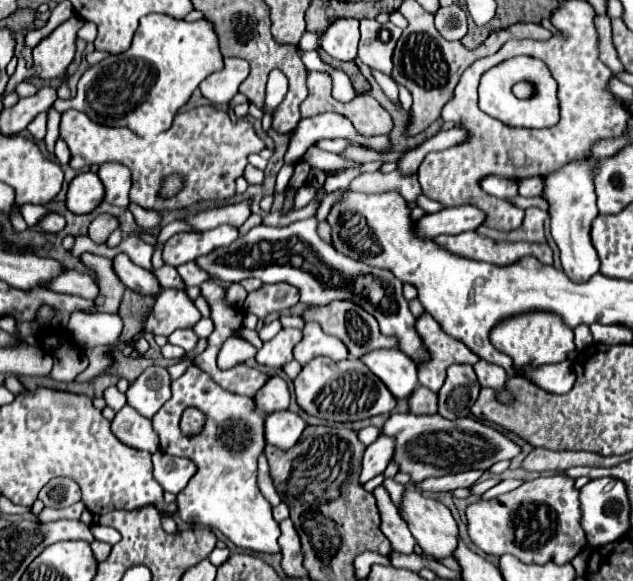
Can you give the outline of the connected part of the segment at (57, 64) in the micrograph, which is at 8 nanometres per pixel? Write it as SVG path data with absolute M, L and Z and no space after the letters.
M72 16L70 20L62 22L48 38L44 38L34 50L34 66L32 74L42 80L56 80L60 78L62 84L58 86L56 94L62 100L70 98L70 88L66 84L66 70L74 58L74 42L76 32L84 26L82 18Z

